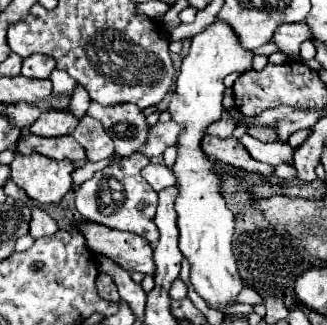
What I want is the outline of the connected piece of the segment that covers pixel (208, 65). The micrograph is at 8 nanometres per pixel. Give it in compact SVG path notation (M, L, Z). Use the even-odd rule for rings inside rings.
M219 21L211 23L203 33L191 39L191 49L181 63L181 71L175 83L175 93L169 103L169 113L175 123L183 127L177 139L177 159L171 167L177 179L177 227L179 227L179 249L191 263L191 283L195 291L207 301L207 305L233 305L237 293L243 289L243 281L237 273L237 263L231 253L231 239L235 231L233 213L227 209L225 199L221 195L223 175L215 161L211 161L203 149L201 139L205 137L205 129L219 121L223 115L223 79L233 71L249 71L253 61L253 53L245 51L237 45L237 37L227 25Z

